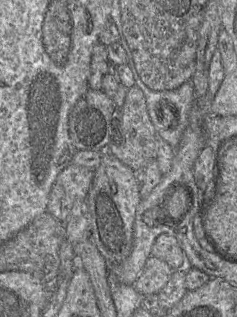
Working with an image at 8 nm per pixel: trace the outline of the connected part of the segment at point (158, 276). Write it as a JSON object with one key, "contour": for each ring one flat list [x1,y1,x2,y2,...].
{"contour":[[150,256,133,287,141,295,158,294,174,270,163,260]]}

